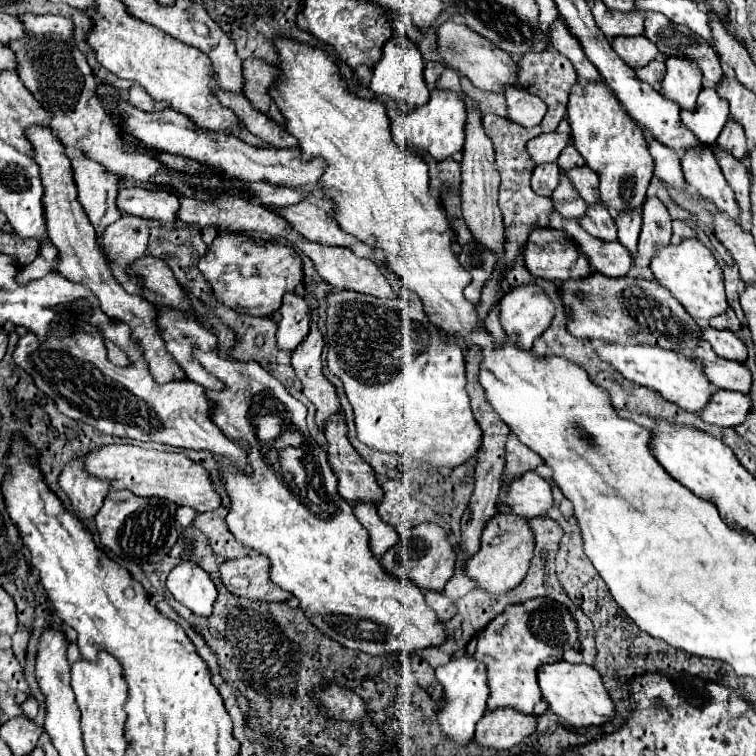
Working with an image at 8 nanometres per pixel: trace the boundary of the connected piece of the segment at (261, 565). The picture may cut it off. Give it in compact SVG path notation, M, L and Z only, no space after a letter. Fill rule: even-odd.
M244 556L238 560L226 560L220 566L220 576L230 592L248 598L266 598L270 602L290 600L292 594L284 592L270 580L270 560L266 556ZM234 578L244 578L242 584L234 584Z

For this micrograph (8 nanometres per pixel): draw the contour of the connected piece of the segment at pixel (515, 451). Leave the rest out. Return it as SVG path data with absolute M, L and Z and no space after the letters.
M514 434L508 436L508 442L506 442L506 468L504 468L506 482L512 480L512 478L522 476L528 470L536 470L536 466L540 466L540 464L542 464L542 458L538 458L538 454L534 454L528 446L518 442L518 438Z

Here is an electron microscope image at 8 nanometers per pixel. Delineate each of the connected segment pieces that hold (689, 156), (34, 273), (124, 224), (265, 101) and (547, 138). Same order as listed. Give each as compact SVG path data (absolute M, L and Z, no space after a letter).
M704 146L702 150L688 150L682 158L682 170L692 192L712 202L718 210L728 212L732 220L740 216L740 208L734 198L734 192L730 190L708 146Z
M38 256L32 264L24 266L18 274L18 282L28 282L28 280L38 280L44 274L48 274L48 270L56 268L56 260L54 262L46 262L42 256Z
M122 216L118 222L110 226L110 230L106 230L106 234L102 234L102 238L98 238L114 276L120 280L124 288L130 286L126 286L126 278L122 278L122 270L114 266L114 254L122 254L122 258L140 258L142 254L146 254L146 244L150 236L148 224L150 222L146 218Z
M246 58L242 60L242 76L244 76L244 94L252 102L252 106L284 126L282 114L268 94L268 86L272 86L272 82L278 78L276 66L270 66L260 58Z
M550 132L550 134L542 134L534 140L528 142L528 150L530 156L534 158L536 164L542 162L556 162L560 152L572 142L570 134L562 134L562 132Z

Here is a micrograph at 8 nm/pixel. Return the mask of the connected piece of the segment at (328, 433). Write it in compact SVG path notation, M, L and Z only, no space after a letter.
M338 412L334 416L330 416L324 424L324 436L328 442L328 452L330 452L330 466L334 470L334 474L338 476L338 492L344 500L364 500L364 502L374 502L378 504L378 498L382 498L382 488L376 482L376 474L372 470L372 466L354 450L354 446L348 442L348 428L346 428L346 420L344 414Z

